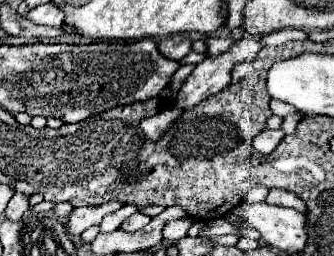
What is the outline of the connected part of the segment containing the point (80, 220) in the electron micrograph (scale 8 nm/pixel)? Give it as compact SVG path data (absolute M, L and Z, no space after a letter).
M104 203L104 205L90 205L90 207L76 207L68 217L68 231L80 235L90 225L98 225L104 215L118 211L120 203Z

